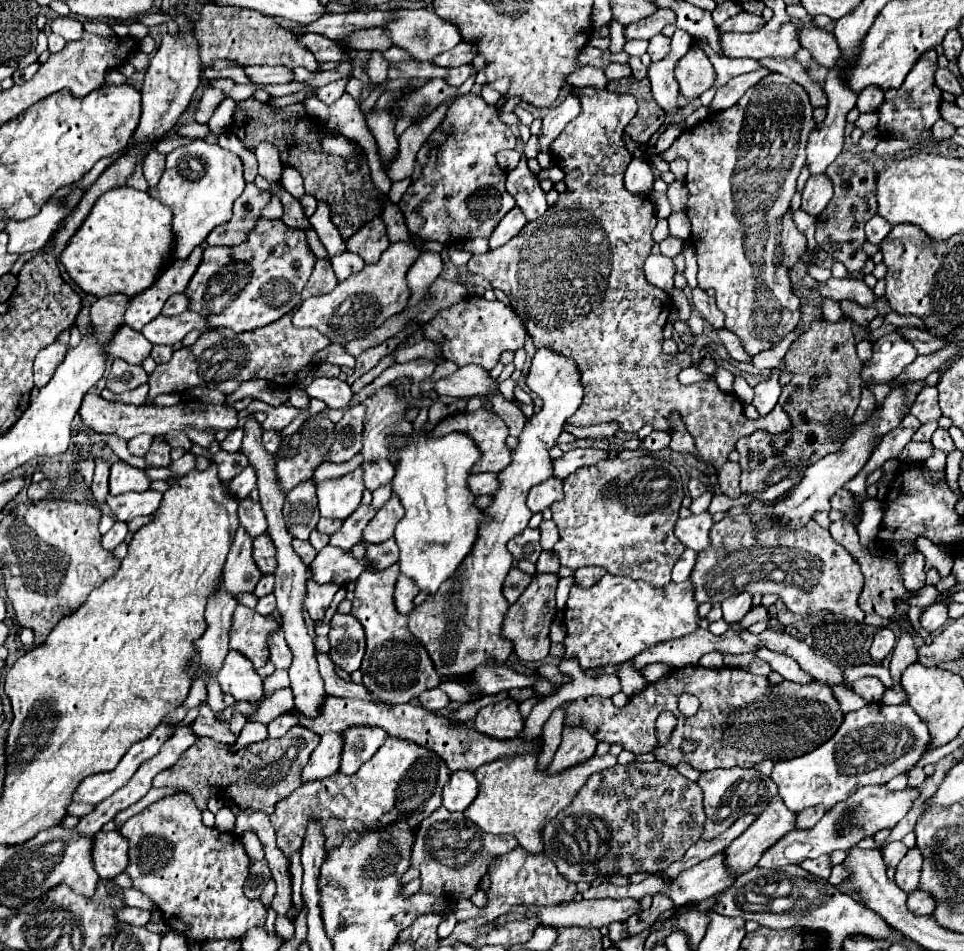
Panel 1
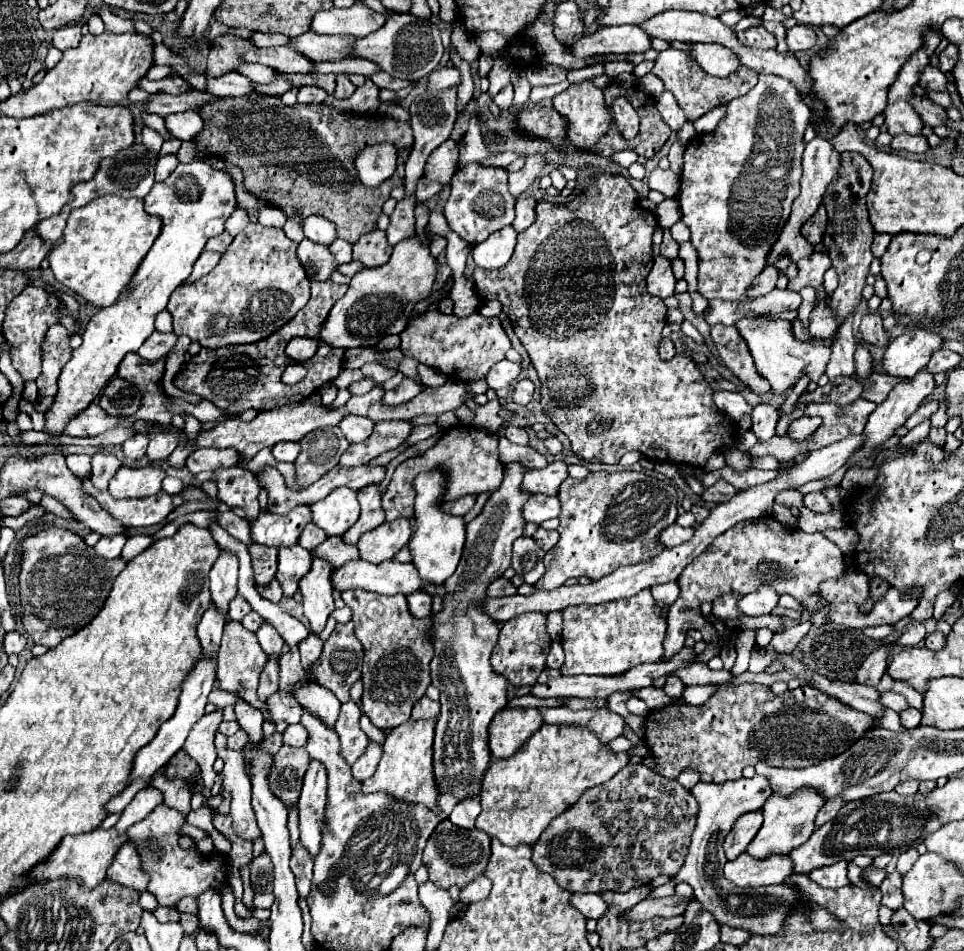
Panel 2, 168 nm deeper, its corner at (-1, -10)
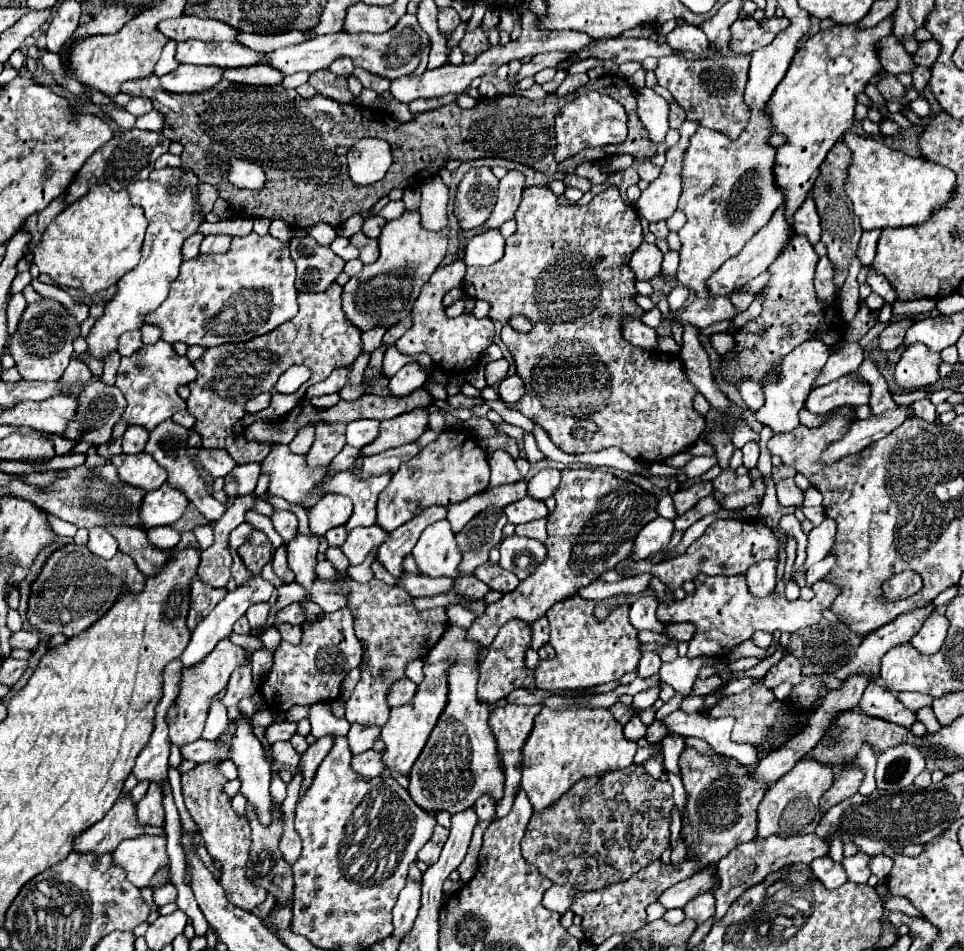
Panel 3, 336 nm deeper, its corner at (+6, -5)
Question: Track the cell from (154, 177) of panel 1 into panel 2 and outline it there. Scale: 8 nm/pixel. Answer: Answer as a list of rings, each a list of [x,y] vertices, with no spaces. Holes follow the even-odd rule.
[[[164,155],[164,157],[160,157],[158,163],[156,163],[156,181],[164,181],[176,169],[176,165],[178,165],[176,155]]]

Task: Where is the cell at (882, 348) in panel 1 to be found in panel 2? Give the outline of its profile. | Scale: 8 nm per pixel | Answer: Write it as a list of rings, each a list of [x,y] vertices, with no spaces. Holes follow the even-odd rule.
[[[912,329],[896,337],[884,355],[884,371],[894,377],[912,377],[924,369],[932,353],[940,351],[944,337],[930,329]]]

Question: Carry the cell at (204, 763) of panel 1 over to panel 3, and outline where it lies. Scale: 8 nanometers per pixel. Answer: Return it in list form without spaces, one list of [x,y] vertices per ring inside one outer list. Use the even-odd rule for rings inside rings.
[[[275,742],[271,750],[273,750],[273,768],[279,772],[281,780],[289,784],[297,772],[297,764],[301,758],[299,752],[289,742]]]

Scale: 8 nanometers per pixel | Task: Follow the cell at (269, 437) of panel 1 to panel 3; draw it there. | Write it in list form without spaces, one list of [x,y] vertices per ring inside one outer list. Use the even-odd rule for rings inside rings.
[[[305,428],[305,430],[301,430],[301,434],[297,434],[295,438],[293,438],[293,442],[289,444],[289,450],[293,452],[293,454],[307,454],[307,450],[311,448],[311,444],[313,444],[313,436],[315,436],[315,428]]]

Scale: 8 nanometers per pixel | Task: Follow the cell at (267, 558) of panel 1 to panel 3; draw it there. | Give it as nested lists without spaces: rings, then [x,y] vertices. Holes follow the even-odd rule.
[[[253,530],[253,534],[249,536],[249,540],[243,546],[239,546],[237,552],[239,552],[241,560],[245,562],[245,566],[255,576],[259,576],[261,568],[271,560],[273,546],[271,546],[271,540],[261,530]]]

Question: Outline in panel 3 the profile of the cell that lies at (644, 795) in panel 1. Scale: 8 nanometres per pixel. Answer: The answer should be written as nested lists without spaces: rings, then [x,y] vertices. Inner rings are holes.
[[[633,764],[629,770],[613,774],[583,778],[583,782],[577,782],[573,790],[563,794],[555,806],[549,806],[549,810],[531,816],[521,842],[521,850],[525,858],[555,884],[571,884],[575,890],[585,892],[625,882],[653,860],[659,860],[661,854],[671,846],[669,828],[671,812],[675,806],[671,792],[673,788],[669,782],[655,780],[645,772],[641,764]]]

